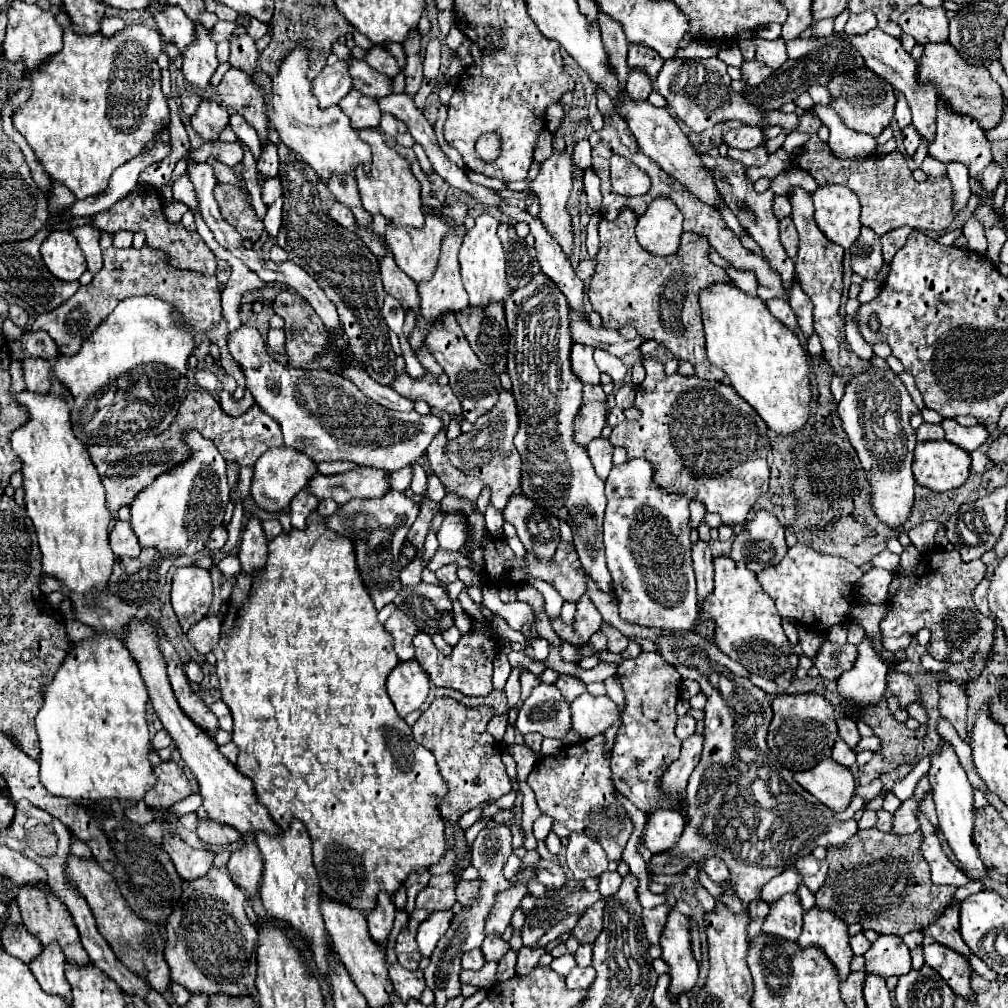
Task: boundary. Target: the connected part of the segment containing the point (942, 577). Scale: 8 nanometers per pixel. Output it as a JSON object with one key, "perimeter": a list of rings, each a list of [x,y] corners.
{"perimeter":[[[933,547],[925,551],[911,575],[901,575],[901,573],[893,575],[893,581],[889,585],[889,597],[887,597],[889,611],[879,623],[881,635],[885,637],[901,637],[905,633],[915,635],[919,629],[927,627],[931,631],[931,643],[927,649],[929,655],[937,661],[949,661],[949,667],[943,673],[963,683],[977,679],[993,655],[993,641],[995,641],[995,631],[997,631],[995,621],[987,615],[981,615],[973,603],[973,591],[979,585],[979,581],[985,577],[985,573],[987,573],[987,567],[981,559],[965,563],[961,561],[957,549],[949,551],[943,547]]]}

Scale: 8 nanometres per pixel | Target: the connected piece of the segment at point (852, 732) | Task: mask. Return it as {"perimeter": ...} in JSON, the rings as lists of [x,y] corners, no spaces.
{"perimeter":[[[839,717],[839,719],[837,719],[837,727],[839,727],[839,737],[841,737],[849,747],[855,747],[857,741],[861,739],[855,721],[849,719],[849,717]]]}

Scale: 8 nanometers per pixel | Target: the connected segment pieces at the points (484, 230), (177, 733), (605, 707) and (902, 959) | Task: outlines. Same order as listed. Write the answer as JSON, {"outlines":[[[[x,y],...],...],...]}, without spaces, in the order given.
{"outlines":[[[[481,215],[475,219],[475,227],[465,233],[461,249],[459,249],[459,263],[463,285],[469,293],[469,305],[485,309],[491,303],[503,303],[511,295],[511,287],[505,275],[505,255],[501,241],[497,237],[499,221],[491,215]]],[[[131,621],[127,635],[125,635],[125,647],[129,649],[129,653],[133,655],[133,659],[139,665],[141,677],[147,685],[149,691],[149,699],[151,705],[157,711],[157,717],[163,721],[165,729],[171,733],[177,749],[181,751],[183,761],[189,765],[191,773],[197,777],[199,781],[199,793],[203,797],[203,807],[207,809],[207,815],[211,821],[223,823],[223,825],[233,825],[233,829],[237,829],[241,835],[247,833],[267,833],[273,837],[279,837],[281,831],[279,827],[271,821],[271,815],[267,813],[265,805],[259,805],[257,797],[255,797],[255,789],[251,785],[251,779],[241,775],[237,771],[235,765],[231,765],[221,753],[219,753],[219,745],[215,745],[215,741],[211,741],[211,737],[199,729],[183,711],[181,707],[175,703],[175,695],[171,693],[171,685],[167,681],[167,669],[161,657],[161,651],[157,647],[157,639],[155,639],[155,629],[151,627],[151,623],[139,623],[139,621]]],[[[587,691],[571,703],[573,729],[579,733],[581,739],[591,739],[595,735],[601,735],[607,727],[613,725],[617,713],[619,709],[609,697],[605,695],[593,697]]],[[[879,935],[865,957],[865,973],[881,977],[901,977],[911,971],[911,953],[901,937]]]]}

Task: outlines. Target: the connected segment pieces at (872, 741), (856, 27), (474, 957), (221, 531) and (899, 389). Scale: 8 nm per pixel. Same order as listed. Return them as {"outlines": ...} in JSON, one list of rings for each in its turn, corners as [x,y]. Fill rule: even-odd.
{"outlines":[[[[871,735],[871,737],[863,737],[863,739],[859,741],[859,745],[853,749],[853,753],[861,753],[861,751],[877,751],[877,749],[881,749],[881,741],[879,741],[875,735]]],[[[865,11],[865,13],[859,13],[859,15],[851,15],[847,25],[845,25],[845,33],[847,35],[863,35],[871,29],[877,27],[877,19],[871,11]]],[[[473,949],[473,951],[467,951],[463,953],[461,957],[461,967],[463,969],[481,969],[485,965],[483,961],[483,953],[479,949]]],[[[219,525],[211,533],[211,541],[207,543],[207,549],[215,551],[215,549],[221,549],[225,543],[227,543],[227,529],[223,525]]],[[[873,367],[873,373],[867,371],[851,379],[845,387],[845,395],[837,407],[843,429],[849,435],[851,445],[857,451],[857,457],[867,471],[867,481],[871,487],[871,505],[873,513],[883,521],[891,531],[897,531],[901,545],[911,545],[903,525],[915,501],[913,489],[913,449],[915,449],[915,429],[909,425],[911,415],[919,413],[909,391],[901,383],[899,375],[889,369]]]]}

